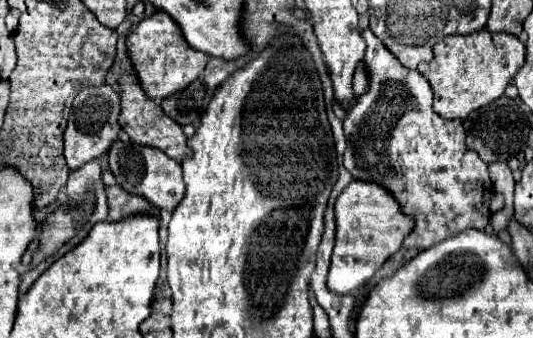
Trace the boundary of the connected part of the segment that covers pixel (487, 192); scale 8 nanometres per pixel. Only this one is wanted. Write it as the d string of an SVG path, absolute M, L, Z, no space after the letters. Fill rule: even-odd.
M367 28L363 30L363 38L367 42L365 64L369 68L369 92L357 100L357 104L349 110L349 116L343 122L347 150L345 150L345 168L355 176L355 180L377 182L393 192L395 200L401 208L415 216L415 228L405 238L403 246L429 248L437 244L437 240L445 240L457 236L467 228L483 230L489 224L489 202L493 196L493 186L489 180L487 164L479 158L477 152L469 150L465 144L463 124L457 120L441 118L433 110L433 90L429 82L417 72L409 70L395 60L395 56L377 40L377 36Z

